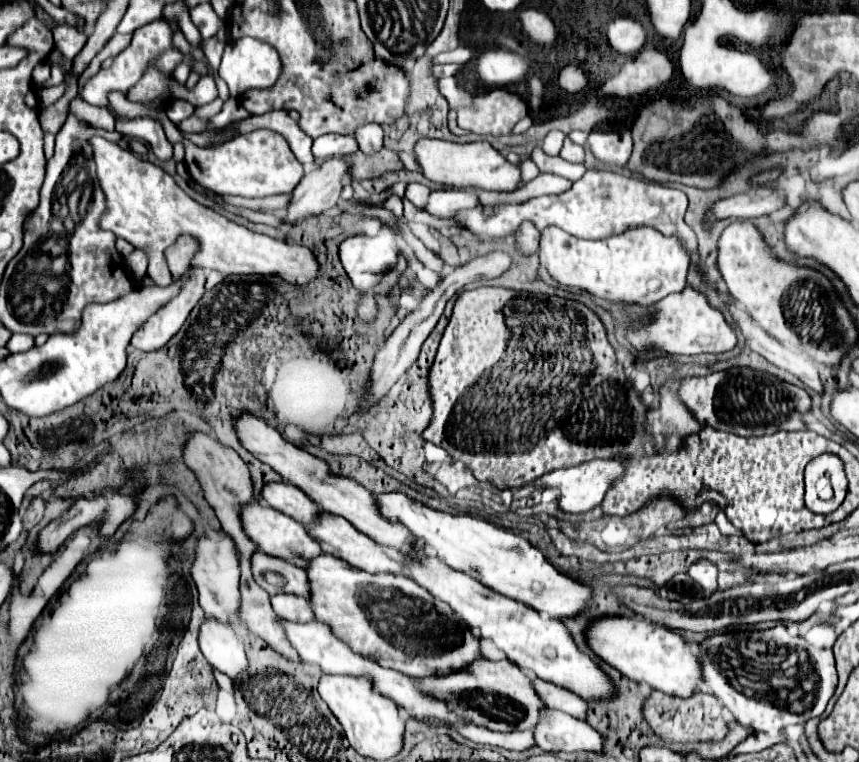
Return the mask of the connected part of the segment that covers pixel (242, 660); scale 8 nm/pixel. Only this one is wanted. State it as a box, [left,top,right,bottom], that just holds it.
[200,617,248,681]

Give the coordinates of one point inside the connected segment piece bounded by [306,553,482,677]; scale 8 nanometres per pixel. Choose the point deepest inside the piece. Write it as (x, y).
(388, 618)

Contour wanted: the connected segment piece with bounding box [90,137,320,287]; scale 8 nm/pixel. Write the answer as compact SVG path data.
M92 137L90 145L94 151L98 181L106 197L106 211L102 213L98 225L100 229L108 229L116 237L122 237L148 253L150 263L146 275L154 285L168 287L172 283L164 249L170 247L170 243L174 243L174 239L182 233L190 233L200 239L200 251L194 257L194 265L204 269L218 269L236 275L278 275L282 281L296 287L306 287L316 279L320 263L308 247L252 233L250 229L228 221L210 207L196 203L166 171L136 157L130 149L122 149L104 137Z

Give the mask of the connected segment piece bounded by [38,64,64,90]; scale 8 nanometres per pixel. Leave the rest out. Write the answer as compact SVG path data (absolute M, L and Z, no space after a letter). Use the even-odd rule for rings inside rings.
M51 65L51 77L50 79L45 82L42 86L38 87L38 90L41 90L43 88L49 88L52 86L59 85L63 82L64 79L64 70L60 69L59 65Z

